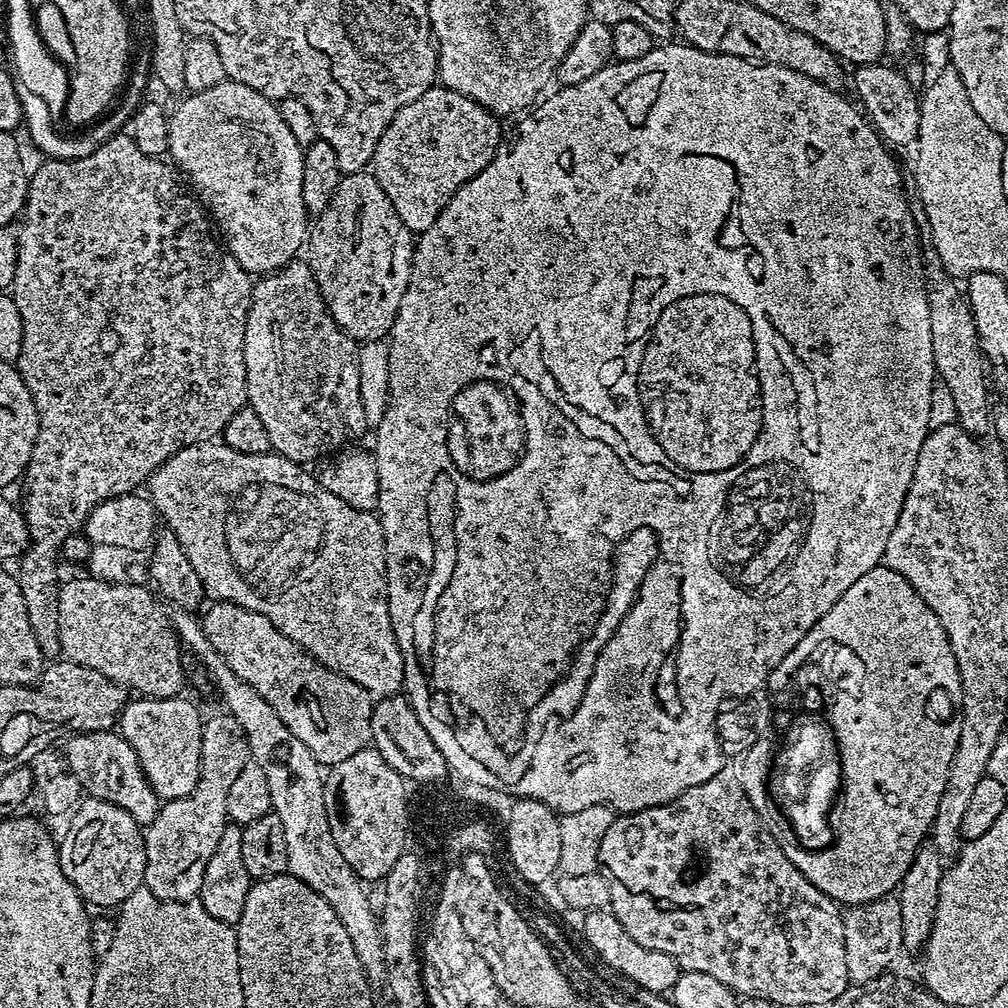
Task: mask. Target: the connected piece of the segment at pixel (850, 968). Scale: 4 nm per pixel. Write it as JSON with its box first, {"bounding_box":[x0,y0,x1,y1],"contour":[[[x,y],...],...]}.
{"bounding_box":[843,894,902,984],"contour":[[[889,894],[865,904],[851,905],[843,913],[846,970],[853,984],[870,982],[887,973],[888,963],[901,951],[902,912],[898,910],[895,895]]]}

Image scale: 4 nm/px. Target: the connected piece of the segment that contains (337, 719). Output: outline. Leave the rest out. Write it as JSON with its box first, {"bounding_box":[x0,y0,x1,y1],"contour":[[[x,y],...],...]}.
{"bounding_box":[202,600,374,766],"contour":[[[228,600],[210,604],[203,609],[202,619],[206,638],[210,638],[214,650],[222,654],[226,666],[230,666],[242,682],[254,686],[254,690],[274,706],[274,714],[286,722],[294,738],[306,742],[310,754],[314,754],[321,766],[343,762],[350,754],[369,747],[374,700],[366,689],[350,682],[350,678],[331,672],[303,652],[272,625],[270,618]]]}

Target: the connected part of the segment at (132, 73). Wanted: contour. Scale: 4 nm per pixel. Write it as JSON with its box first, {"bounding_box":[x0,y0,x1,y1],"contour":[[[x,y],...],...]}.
{"bounding_box":[16,58,150,160],"contour":[[[144,58],[138,61],[137,64],[135,61],[135,63],[131,65],[130,71],[127,73],[126,83],[122,88],[122,95],[115,101],[111,111],[101,116],[99,120],[95,121],[95,123],[85,131],[89,132],[84,136],[84,144],[76,136],[63,136],[63,134],[56,129],[58,127],[52,120],[46,103],[42,102],[33,91],[26,90],[26,86],[17,83],[16,93],[20,99],[22,114],[24,115],[22,124],[25,129],[28,127],[28,133],[26,133],[27,139],[34,142],[34,146],[41,154],[53,160],[73,160],[84,154],[94,154],[94,150],[98,150],[98,146],[105,144],[111,136],[117,135],[117,133],[127,125],[133,112],[135,112],[142,103],[142,97],[140,97],[140,95],[143,94],[144,87],[147,86],[148,80],[150,81],[149,61]]]}

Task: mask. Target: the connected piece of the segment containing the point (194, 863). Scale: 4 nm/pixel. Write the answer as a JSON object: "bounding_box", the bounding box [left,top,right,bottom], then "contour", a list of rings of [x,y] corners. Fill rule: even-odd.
{"bounding_box":[143,714,250,900],"contour":[[[221,714],[221,716],[212,716],[203,721],[204,729],[202,730],[202,744],[200,746],[200,773],[198,774],[198,782],[194,786],[194,790],[190,790],[190,794],[186,794],[182,798],[177,800],[165,800],[160,805],[158,814],[154,818],[154,822],[150,822],[143,829],[144,833],[144,848],[148,852],[149,861],[156,862],[160,860],[160,864],[164,868],[172,868],[168,872],[168,876],[172,880],[176,880],[173,884],[155,884],[151,885],[151,890],[159,898],[159,900],[190,900],[193,899],[199,893],[200,886],[202,884],[202,874],[206,870],[206,862],[210,862],[210,854],[214,854],[215,847],[218,846],[218,838],[222,836],[222,830],[224,825],[228,820],[228,815],[226,814],[226,790],[230,786],[230,782],[234,782],[234,778],[238,778],[239,771],[242,770],[244,764],[249,763],[250,757],[248,755],[248,743],[246,742],[246,734],[242,730],[242,726],[238,726],[238,722],[233,718],[233,716],[227,714]]]}

